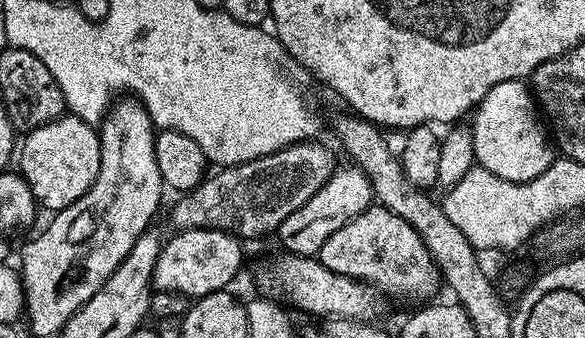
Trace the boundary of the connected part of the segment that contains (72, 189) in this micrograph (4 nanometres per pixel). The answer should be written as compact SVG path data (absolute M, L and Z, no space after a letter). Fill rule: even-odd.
M63 116L29 131L23 142L21 139L16 166L18 162L17 169L32 188L39 207L46 209L47 206L50 212L63 210L68 208L68 204L80 200L88 188L92 188L100 172L102 145L98 136L99 131L84 120Z

